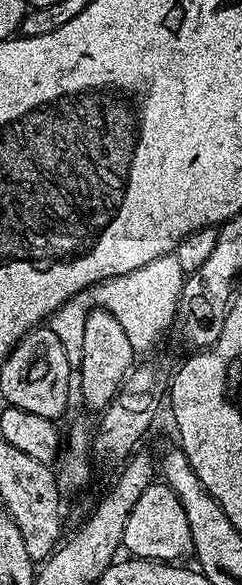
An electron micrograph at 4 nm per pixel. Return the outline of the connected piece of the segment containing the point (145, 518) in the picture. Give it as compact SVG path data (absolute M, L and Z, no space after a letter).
M153 484L138 496L130 516L126 516L123 549L133 558L146 558L154 562L179 563L184 557L192 554L192 537L186 512L178 496L163 484Z

